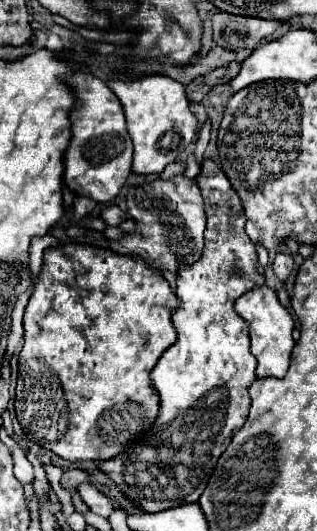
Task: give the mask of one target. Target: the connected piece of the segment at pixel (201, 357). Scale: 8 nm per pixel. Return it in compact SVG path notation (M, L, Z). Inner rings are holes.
M204 159L202 169L196 177L198 187L202 189L204 203L206 203L206 247L202 257L186 267L178 267L176 279L176 295L180 299L180 307L172 315L172 323L176 327L178 339L172 347L168 347L156 367L152 369L150 377L154 387L160 393L160 413L154 427L148 435L142 437L140 447L130 447L126 453L116 457L116 463L102 461L98 467L110 475L116 485L136 501L136 505L144 511L156 513L170 507L178 507L182 503L194 503L206 489L206 483L216 467L218 457L230 445L232 435L244 425L248 409L250 409L250 395L248 387L256 379L256 359L250 353L250 335L246 321L234 311L234 301L254 287L264 285L264 275L258 273L258 253L256 247L246 239L244 225L246 215L242 211L242 201L238 199L236 191L230 187L224 171L212 161Z

